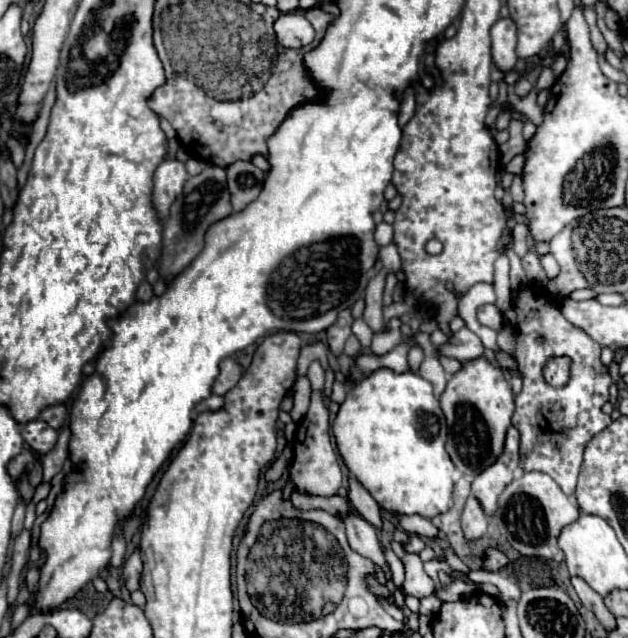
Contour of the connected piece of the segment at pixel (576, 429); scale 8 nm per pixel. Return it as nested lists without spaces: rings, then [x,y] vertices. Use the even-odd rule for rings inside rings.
[[[529,286],[521,288],[515,298],[515,312],[517,312],[515,360],[519,364],[519,370],[523,372],[523,390],[515,398],[515,412],[513,412],[513,426],[521,432],[521,464],[519,466],[523,470],[537,470],[537,472],[549,474],[561,486],[565,494],[573,494],[587,442],[611,424],[611,416],[603,414],[601,410],[603,404],[609,402],[609,384],[611,384],[609,372],[599,360],[601,346],[593,338],[583,334],[583,330],[575,330],[575,326],[571,326],[563,318],[559,306],[553,302],[553,298],[545,290],[529,288]],[[539,336],[543,336],[543,344],[537,342]],[[559,354],[567,354],[573,360],[571,382],[567,382],[567,386],[563,388],[551,388],[547,386],[547,382],[543,382],[541,370],[547,358],[559,356]]]

